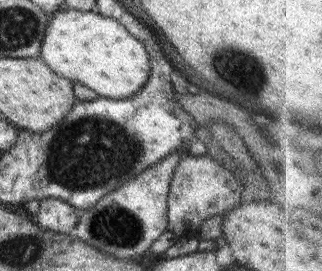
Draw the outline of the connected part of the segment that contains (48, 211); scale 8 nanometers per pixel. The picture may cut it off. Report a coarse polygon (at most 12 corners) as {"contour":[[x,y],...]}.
{"contour":[[62,199],[40,200],[36,223],[70,233],[83,210]]}

